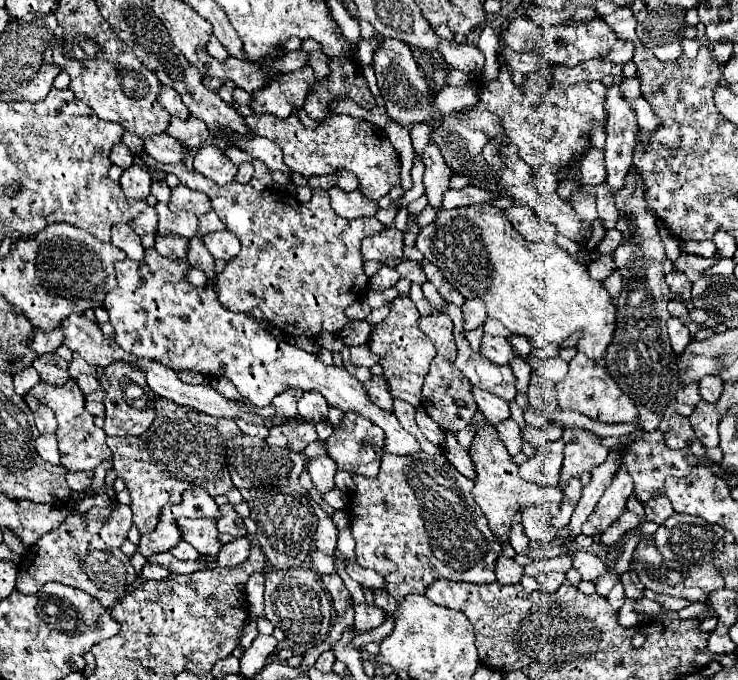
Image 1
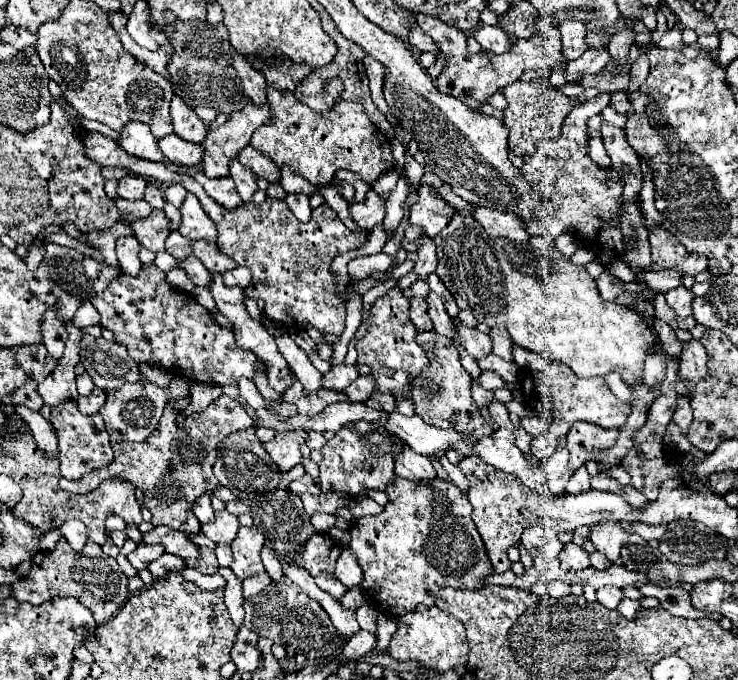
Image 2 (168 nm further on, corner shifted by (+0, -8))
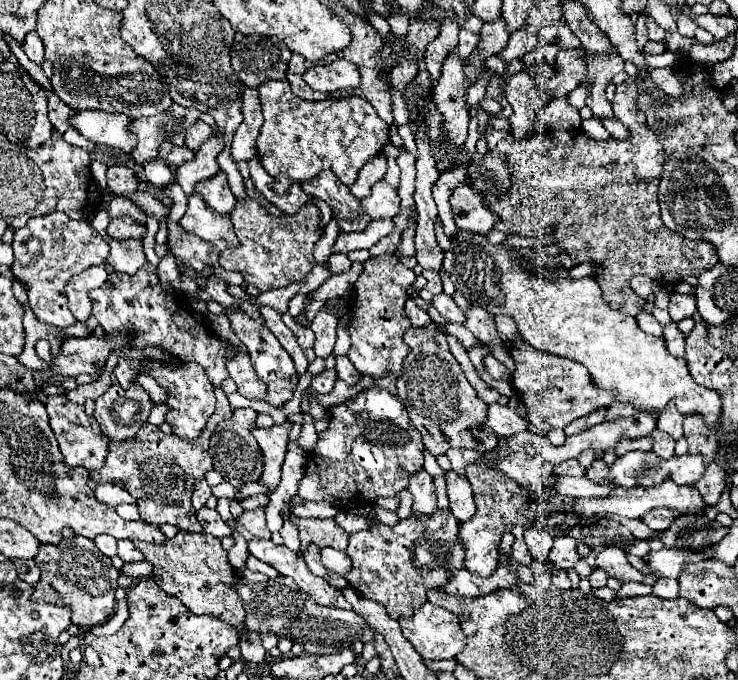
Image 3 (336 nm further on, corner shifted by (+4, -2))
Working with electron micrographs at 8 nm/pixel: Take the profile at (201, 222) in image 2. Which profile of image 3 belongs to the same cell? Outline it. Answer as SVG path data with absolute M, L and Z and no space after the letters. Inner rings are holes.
M196 192L188 198L188 210L180 220L180 226L190 234L196 234L206 242L212 242L218 250L238 244L230 218L206 206L206 202Z

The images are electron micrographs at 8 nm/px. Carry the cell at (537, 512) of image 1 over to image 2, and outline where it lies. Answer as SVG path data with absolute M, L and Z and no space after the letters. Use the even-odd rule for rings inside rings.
M544 526L526 528L522 534L522 544L534 558L544 558L544 560L556 558L564 546L558 540L556 532L552 528L544 528Z

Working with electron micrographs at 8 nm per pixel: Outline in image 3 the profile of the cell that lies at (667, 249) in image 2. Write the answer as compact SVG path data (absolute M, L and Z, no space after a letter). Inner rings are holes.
M621 84L616 86L615 96L611 102L615 116L618 118L624 116L620 118L620 122L632 134L632 138L626 142L618 142L618 140L594 142L588 136L584 136L582 128L568 128L568 130L544 128L532 134L530 138L514 140L510 128L500 132L490 128L486 132L486 142L488 146L492 146L492 152L508 154L508 162L512 170L512 196L504 198L504 194L502 196L482 194L486 198L486 204L500 218L494 225L494 229L520 236L552 234L556 236L558 246L564 252L568 252L576 264L580 262L600 264L604 272L598 276L598 284L602 288L604 300L612 308L618 308L628 316L638 316L646 306L646 300L640 298L628 284L632 276L646 274L658 284L672 284L672 282L682 282L690 274L700 276L702 272L718 264L716 252L712 250L712 246L708 246L708 242L692 242L690 238L672 234L672 230L664 228L662 224L660 210L658 210L658 180L662 174L664 150L660 150L660 142L656 134L652 134L652 130L644 126L644 114L636 110L637 96L636 86Z

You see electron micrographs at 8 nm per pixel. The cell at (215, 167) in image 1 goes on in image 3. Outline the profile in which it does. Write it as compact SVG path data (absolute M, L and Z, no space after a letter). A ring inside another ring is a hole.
M222 170L216 176L212 176L204 182L198 182L196 192L200 192L202 198L206 200L206 204L220 214L228 214L236 204L236 198L230 192L230 186L228 186Z

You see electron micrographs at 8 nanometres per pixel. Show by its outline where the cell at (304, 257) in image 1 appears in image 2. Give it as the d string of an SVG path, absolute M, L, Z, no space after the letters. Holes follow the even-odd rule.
M78 128L78 134L84 140L86 156L100 166L118 166L138 176L154 178L160 182L184 184L184 188L188 188L188 192L192 192L200 200L204 212L214 220L218 228L220 250L228 254L238 266L250 268L252 282L244 288L244 294L252 296L254 300L264 300L264 314L270 320L276 320L286 330L292 326L314 326L324 334L340 336L344 332L346 304L336 294L330 264L338 254L360 248L366 240L366 234L350 232L328 204L322 204L320 208L312 210L312 218L308 222L300 222L284 200L272 198L266 198L260 206L244 202L230 212L216 204L192 176L170 172L160 162L148 162L128 156L114 140L106 138L100 132L88 132L84 128Z

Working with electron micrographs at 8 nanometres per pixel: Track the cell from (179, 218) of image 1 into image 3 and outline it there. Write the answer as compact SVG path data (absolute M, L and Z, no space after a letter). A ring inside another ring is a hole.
M122 216L122 218L110 218L108 230L106 230L112 238L124 240L124 238L144 238L146 236L146 224L136 222L130 216Z

